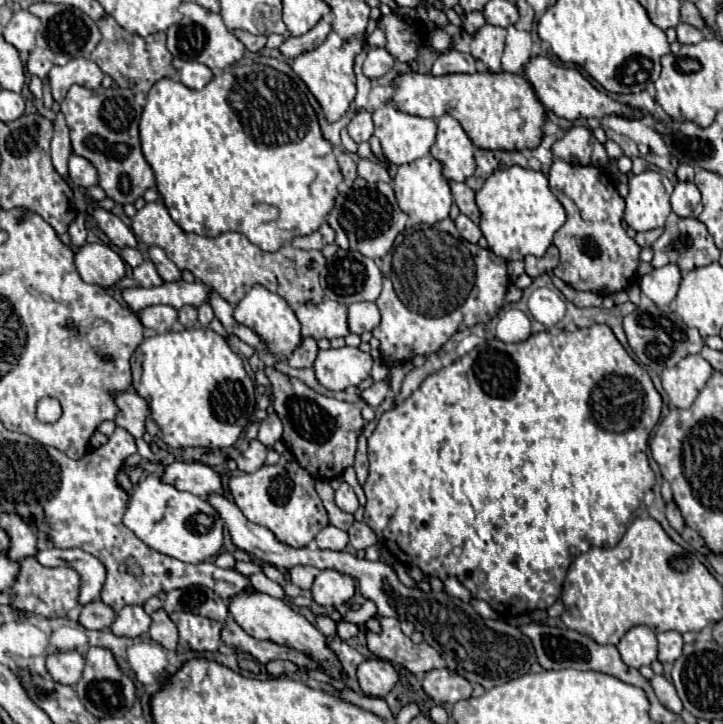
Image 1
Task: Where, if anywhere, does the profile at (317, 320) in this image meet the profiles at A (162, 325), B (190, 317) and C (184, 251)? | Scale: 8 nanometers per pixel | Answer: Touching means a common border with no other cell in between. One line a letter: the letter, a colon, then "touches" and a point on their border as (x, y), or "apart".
A: apart
B: apart
C: touches (309, 302)

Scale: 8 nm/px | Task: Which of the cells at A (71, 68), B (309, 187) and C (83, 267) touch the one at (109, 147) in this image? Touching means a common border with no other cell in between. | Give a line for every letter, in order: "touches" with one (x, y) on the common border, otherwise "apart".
A: touches (79, 85)
B: touches (143, 152)
C: apart

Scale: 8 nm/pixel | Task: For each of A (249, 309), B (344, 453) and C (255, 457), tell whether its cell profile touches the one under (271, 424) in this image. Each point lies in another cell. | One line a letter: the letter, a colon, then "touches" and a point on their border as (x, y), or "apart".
A: apart
B: touches (281, 423)
C: touches (262, 443)

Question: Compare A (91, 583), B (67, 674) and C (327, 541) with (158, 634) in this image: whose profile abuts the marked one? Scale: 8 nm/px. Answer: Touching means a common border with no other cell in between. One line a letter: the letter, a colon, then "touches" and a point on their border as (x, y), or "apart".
A: apart
B: apart
C: apart

